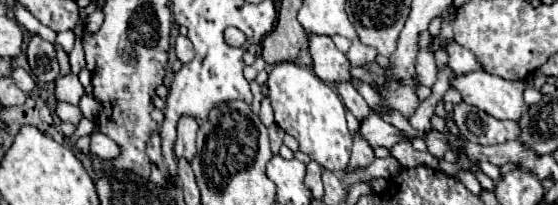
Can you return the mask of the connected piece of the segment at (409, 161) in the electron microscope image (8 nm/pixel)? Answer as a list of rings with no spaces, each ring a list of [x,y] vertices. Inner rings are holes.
[[[403,134],[403,138],[389,148],[391,156],[403,166],[403,168],[415,168],[419,164],[423,166],[429,166],[429,168],[437,168],[439,166],[439,160],[429,154],[429,152],[417,152],[413,146],[411,146],[411,140]]]

